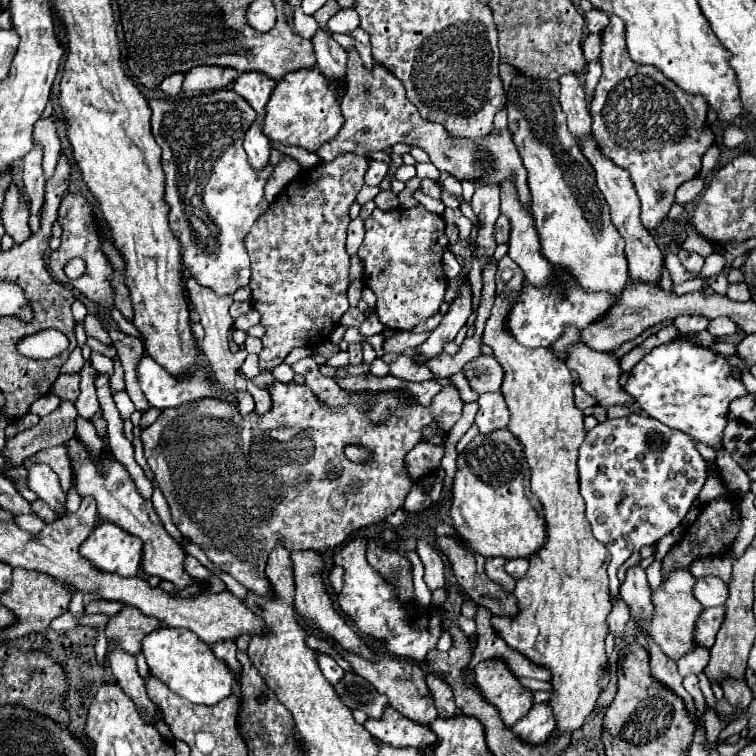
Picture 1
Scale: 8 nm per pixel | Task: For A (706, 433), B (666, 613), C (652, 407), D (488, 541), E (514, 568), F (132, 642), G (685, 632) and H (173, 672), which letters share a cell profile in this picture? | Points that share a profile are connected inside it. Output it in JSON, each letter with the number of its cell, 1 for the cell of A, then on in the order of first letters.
{"A":1,"B":2,"C":1,"D":3,"E":4,"F":5,"G":2,"H":6}

